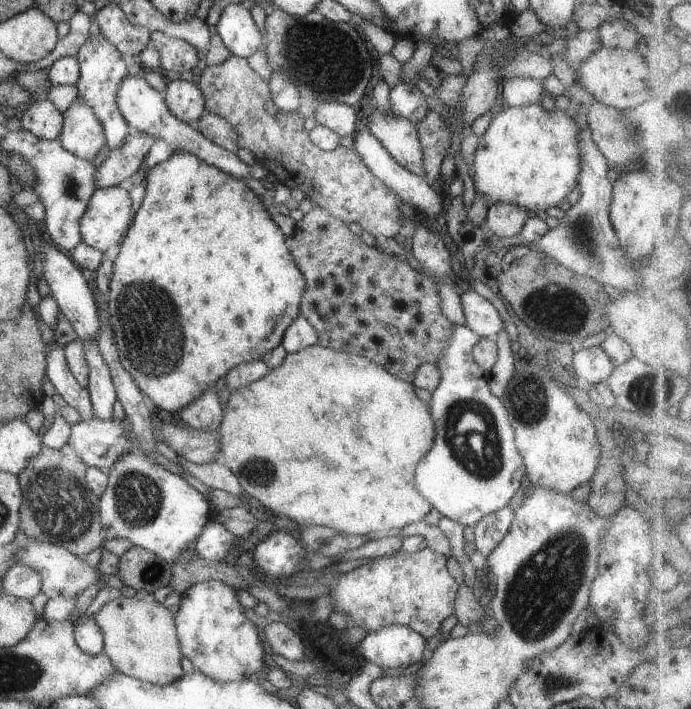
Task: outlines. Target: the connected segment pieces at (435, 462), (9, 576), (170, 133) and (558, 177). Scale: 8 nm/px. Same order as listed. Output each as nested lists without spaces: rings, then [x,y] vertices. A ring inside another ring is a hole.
[[[458,325],[454,329],[453,335],[450,337],[447,349],[444,351],[442,358],[437,362],[441,372],[441,381],[436,387],[436,390],[432,393],[432,398],[427,404],[428,410],[431,412],[435,422],[435,439],[431,449],[422,456],[420,462],[416,465],[414,475],[415,487],[420,491],[420,494],[423,494],[424,498],[427,498],[428,502],[430,502],[442,516],[446,516],[446,518],[450,518],[450,520],[454,520],[454,522],[458,522],[458,524],[462,524],[462,526],[465,527],[475,526],[483,516],[508,506],[508,503],[512,500],[518,488],[520,488],[522,476],[524,476],[526,472],[524,463],[522,462],[523,458],[520,456],[515,445],[515,432],[511,427],[506,407],[503,405],[503,402],[490,391],[490,386],[488,385],[489,374],[486,374],[472,358],[473,348],[480,339],[481,336],[478,336],[472,329]]]
[[[16,563],[4,575],[3,592],[30,601],[41,591],[41,581],[42,578],[35,568]]]
[[[137,69],[133,70],[120,83],[117,92],[117,103],[125,121],[133,129],[141,133],[149,134],[155,139],[165,140],[174,153],[187,152],[197,156],[202,162],[215,166],[218,170],[223,170],[226,174],[233,177],[245,177],[250,172],[250,166],[246,165],[237,154],[228,152],[225,148],[210,142],[203,134],[195,129],[194,124],[182,122],[176,118],[166,104],[163,92],[154,89],[148,82],[142,78],[142,73]]]
[[[541,105],[504,106],[490,121],[486,132],[479,136],[470,165],[475,192],[484,196],[489,208],[497,203],[508,203],[534,215],[556,206],[578,184],[579,130],[569,110],[546,111]]]

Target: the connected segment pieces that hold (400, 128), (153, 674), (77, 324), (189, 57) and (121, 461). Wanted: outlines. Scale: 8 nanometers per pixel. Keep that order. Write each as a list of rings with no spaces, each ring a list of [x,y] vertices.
[[[386,107],[385,110],[375,109],[371,112],[365,125],[398,164],[417,175],[425,176],[418,131],[407,118],[398,116],[390,107]]]
[[[115,594],[112,599],[92,615],[103,632],[103,652],[120,673],[155,685],[169,685],[185,676],[180,661],[184,657],[180,650],[179,638],[175,623],[175,615],[154,598],[137,599]]]
[[[46,242],[41,251],[41,259],[43,262],[43,270],[40,272],[48,281],[52,296],[56,299],[59,311],[62,315],[70,320],[77,338],[90,343],[97,338],[98,329],[100,328],[100,320],[98,319],[98,308],[96,300],[92,295],[92,290],[88,287],[88,282],[84,279],[79,266],[70,260],[62,250],[51,246],[50,242]]]
[[[160,31],[151,33],[149,45],[158,51],[164,72],[192,71],[200,60],[198,51],[190,43],[166,36]]]
[[[140,450],[126,451],[106,472],[109,478],[106,490],[99,496],[99,517],[105,539],[124,538],[136,547],[149,550],[161,559],[174,563],[175,558],[189,547],[210,520],[211,504],[184,477],[174,474],[162,465],[149,460]]]

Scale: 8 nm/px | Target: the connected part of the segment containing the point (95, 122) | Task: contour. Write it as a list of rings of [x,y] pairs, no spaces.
[[[78,97],[63,114],[62,146],[78,158],[91,161],[107,144],[105,132],[90,105]]]

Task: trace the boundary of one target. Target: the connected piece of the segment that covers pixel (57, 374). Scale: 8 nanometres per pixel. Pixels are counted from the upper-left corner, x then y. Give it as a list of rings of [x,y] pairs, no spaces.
[[[55,338],[53,344],[48,346],[45,364],[45,374],[48,376],[48,380],[54,384],[55,392],[64,398],[68,406],[79,412],[80,420],[85,421],[96,417],[93,414],[93,404],[88,390],[82,388],[74,378],[68,368],[64,349]]]

